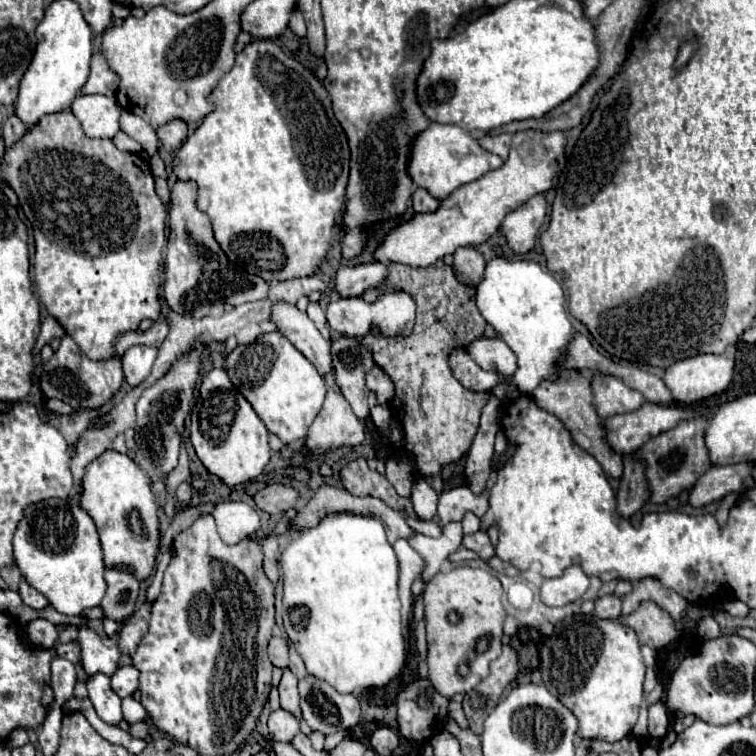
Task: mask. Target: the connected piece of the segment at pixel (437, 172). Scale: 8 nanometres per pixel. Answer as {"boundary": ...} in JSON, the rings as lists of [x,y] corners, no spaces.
{"boundary":[[[432,122],[416,140],[416,148],[412,150],[412,160],[408,170],[412,172],[412,182],[420,188],[426,188],[434,198],[444,200],[456,188],[474,182],[476,178],[484,176],[486,172],[500,168],[502,158],[484,150],[472,134],[462,130],[456,124],[438,124]]]}

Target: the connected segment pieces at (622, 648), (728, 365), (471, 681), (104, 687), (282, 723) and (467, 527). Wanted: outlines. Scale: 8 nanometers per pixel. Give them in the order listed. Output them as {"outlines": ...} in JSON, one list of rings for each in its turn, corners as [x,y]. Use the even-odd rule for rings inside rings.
{"outlines":[[[[572,614],[564,618],[560,624],[556,624],[552,636],[546,638],[540,654],[540,672],[546,688],[556,696],[558,700],[572,710],[572,714],[578,718],[578,736],[586,740],[604,740],[604,742],[620,742],[624,736],[628,736],[638,720],[638,710],[644,698],[644,672],[646,666],[642,662],[640,644],[632,628],[622,626],[616,620],[600,620],[594,614]]],[[[700,354],[666,368],[664,382],[672,388],[674,400],[682,404],[700,402],[724,392],[734,378],[734,358]]],[[[452,568],[438,572],[424,584],[424,620],[428,638],[428,678],[432,686],[452,698],[458,692],[470,692],[488,676],[488,664],[502,654],[502,624],[506,610],[502,606],[502,584],[496,576],[482,568]],[[478,638],[488,638],[488,650],[476,652]],[[466,664],[466,674],[460,674],[460,666]]],[[[96,674],[88,682],[88,698],[92,700],[92,706],[96,708],[98,716],[112,726],[118,726],[122,722],[122,706],[120,698],[110,688],[110,678],[106,674]]],[[[280,708],[270,714],[268,730],[272,732],[272,738],[276,742],[292,742],[292,738],[300,732],[300,726],[298,726],[298,720],[290,712],[284,712]]],[[[466,512],[466,516],[462,518],[462,526],[464,534],[474,534],[480,530],[480,518],[476,518],[472,512]]]]}

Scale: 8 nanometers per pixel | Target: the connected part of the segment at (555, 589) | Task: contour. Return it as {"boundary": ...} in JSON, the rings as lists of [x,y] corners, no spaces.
{"boundary":[[[570,566],[558,578],[542,580],[540,598],[546,606],[566,606],[584,596],[588,590],[588,576],[580,566]]]}

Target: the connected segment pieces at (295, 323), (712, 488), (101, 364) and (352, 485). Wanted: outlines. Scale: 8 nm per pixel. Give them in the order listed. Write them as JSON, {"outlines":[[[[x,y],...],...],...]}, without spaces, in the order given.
{"outlines":[[[[274,304],[272,308],[272,322],[278,324],[278,330],[292,340],[292,344],[316,366],[320,376],[328,376],[332,368],[332,354],[330,354],[330,340],[326,340],[314,322],[300,312],[296,306],[290,304]]],[[[732,464],[732,466],[714,466],[706,470],[694,488],[690,490],[688,504],[690,506],[706,506],[710,502],[718,502],[728,492],[742,492],[744,478],[750,474],[752,464]]],[[[62,336],[62,344],[58,352],[44,364],[44,374],[40,376],[40,388],[46,398],[58,398],[72,408],[98,410],[106,402],[110,402],[124,382],[120,360],[90,360],[70,336]]],[[[358,458],[350,464],[346,464],[342,468],[342,484],[344,488],[354,494],[354,496],[374,496],[374,498],[380,498],[384,500],[392,510],[398,510],[398,512],[404,512],[406,516],[410,518],[418,518],[414,508],[412,508],[412,502],[410,498],[404,498],[404,496],[398,496],[394,486],[378,472],[370,470],[366,460],[364,458]]]]}

